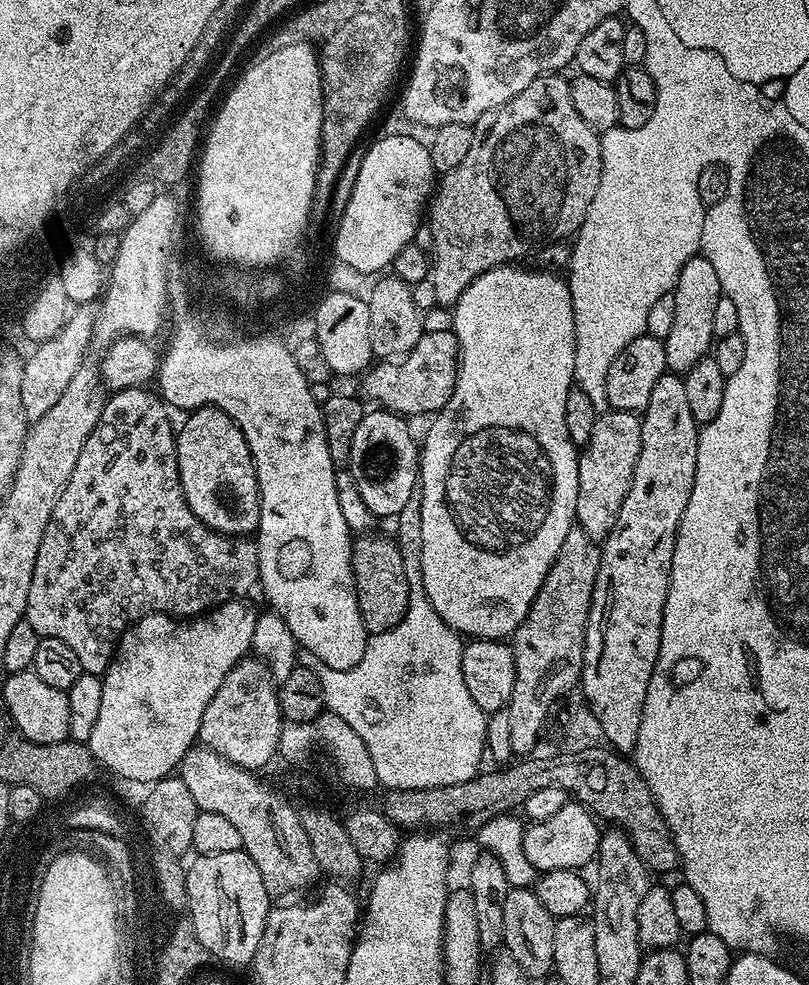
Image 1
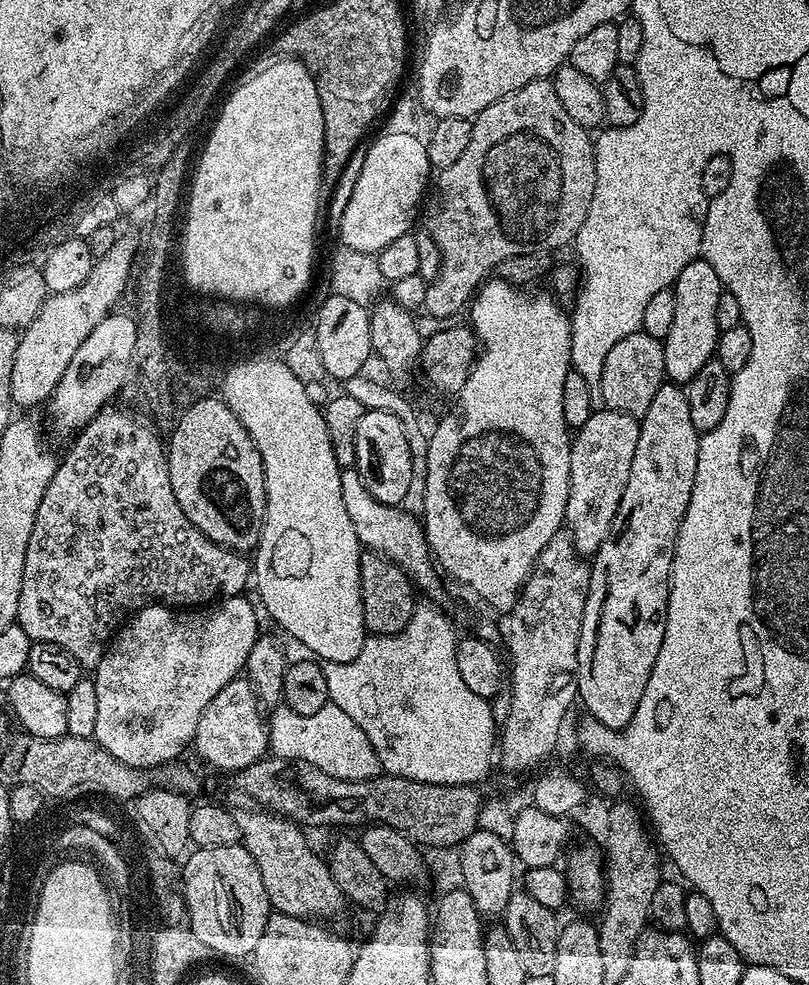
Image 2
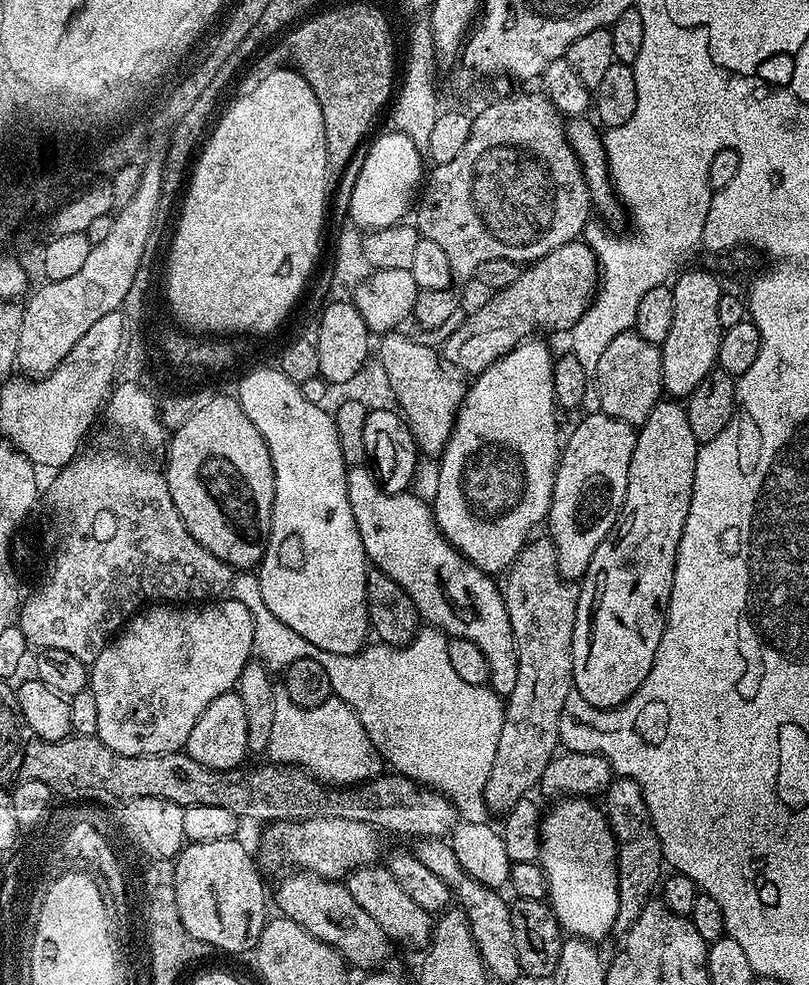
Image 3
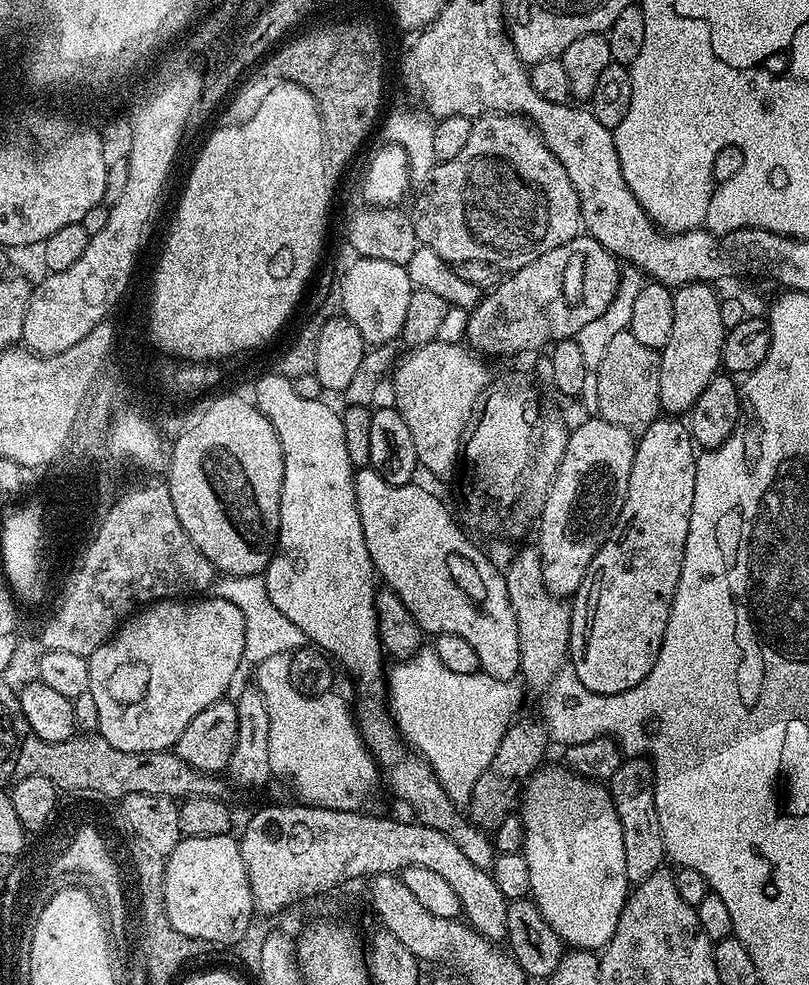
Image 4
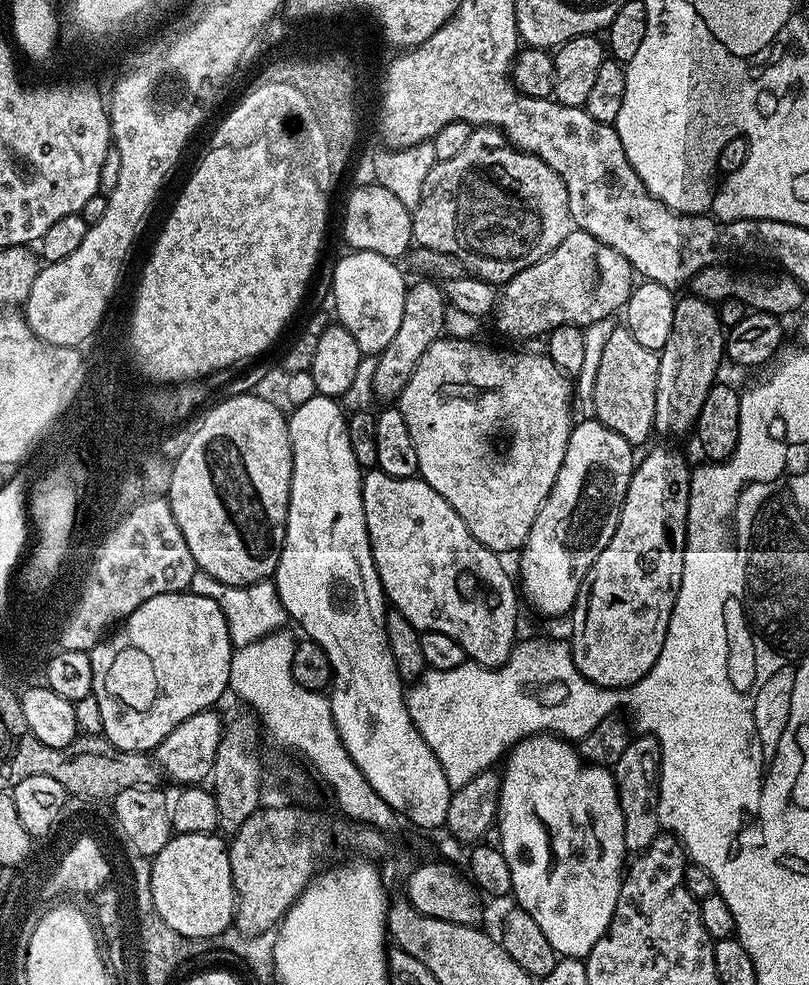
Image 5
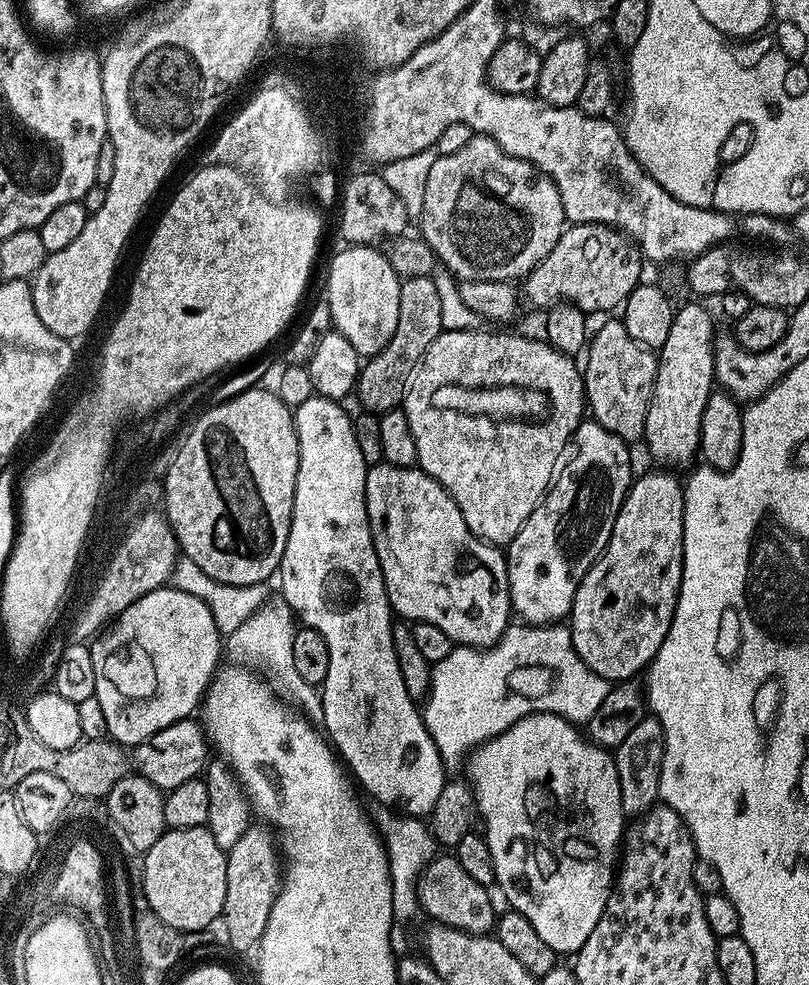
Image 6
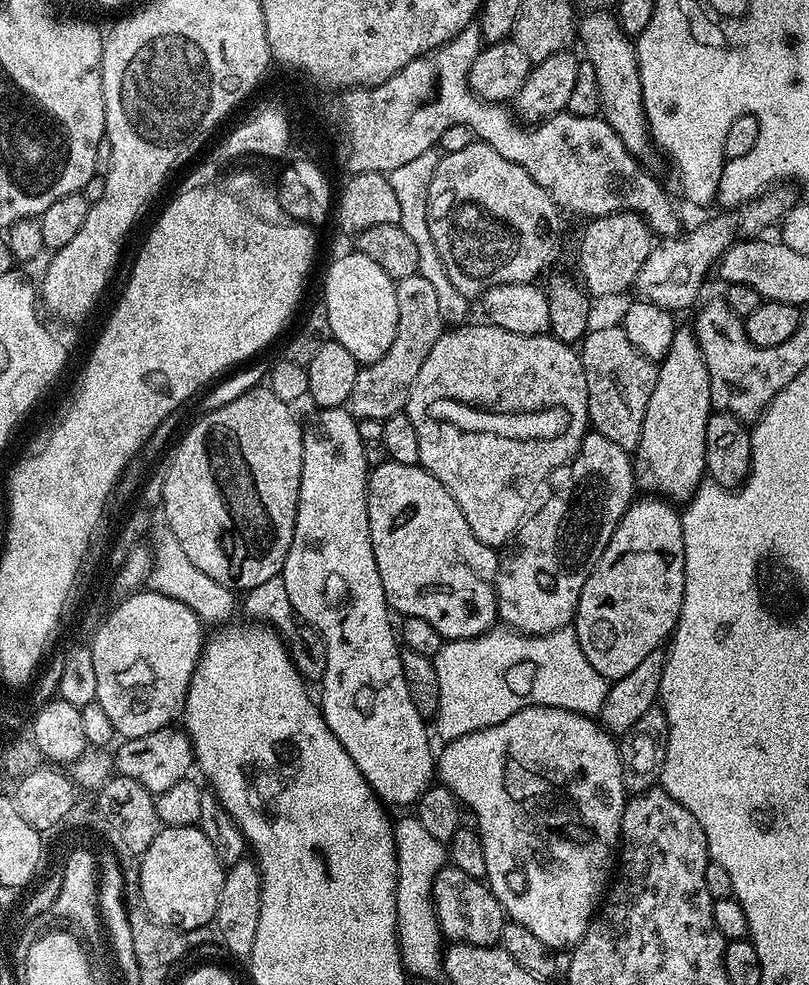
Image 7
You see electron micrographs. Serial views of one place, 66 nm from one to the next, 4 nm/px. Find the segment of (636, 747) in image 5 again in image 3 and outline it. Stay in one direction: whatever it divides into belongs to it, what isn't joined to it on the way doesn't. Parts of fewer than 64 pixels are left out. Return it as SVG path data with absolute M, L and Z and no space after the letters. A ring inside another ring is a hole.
M617 777L604 793L604 809L608 824L616 838L618 874L618 914L615 929L625 932L637 920L638 914L651 899L651 892L659 885L664 871L661 843L654 830L649 808L641 796L641 788L633 779Z

